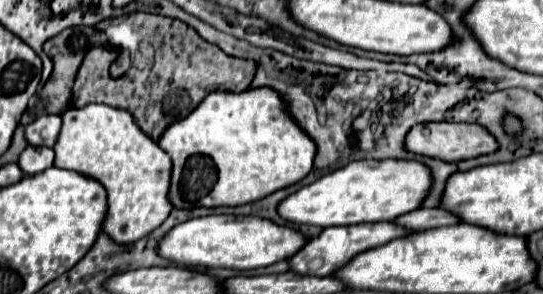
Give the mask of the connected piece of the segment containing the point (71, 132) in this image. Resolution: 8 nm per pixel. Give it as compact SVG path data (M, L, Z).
M104 103L66 109L54 151L54 167L84 173L106 187L108 215L102 231L112 235L118 243L138 241L138 237L162 225L174 209L168 199L172 159L140 129L134 115L126 109L114 109Z

